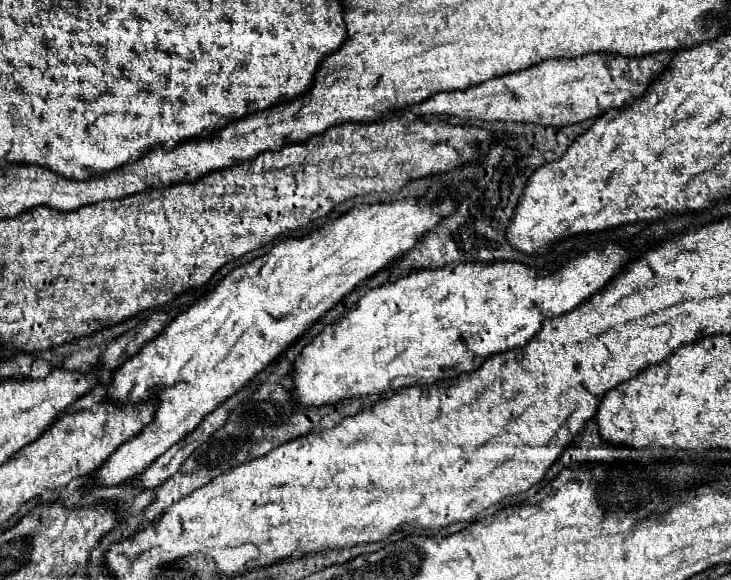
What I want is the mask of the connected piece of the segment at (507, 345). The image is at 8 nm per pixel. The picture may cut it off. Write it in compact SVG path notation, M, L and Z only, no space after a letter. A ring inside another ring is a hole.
M604 244L590 248L586 254L576 256L566 266L560 266L546 276L539 276L535 267L516 262L467 262L448 264L438 270L418 270L396 282L386 282L368 290L358 304L340 318L334 326L326 326L294 360L292 364L292 392L304 408L318 408L322 404L336 404L354 396L368 396L384 390L400 390L416 384L434 384L438 380L454 378L462 372L472 372L484 358L518 348L542 328L542 320L560 316L576 308L582 300L590 298L606 286L606 280L632 258L628 248L620 244Z

